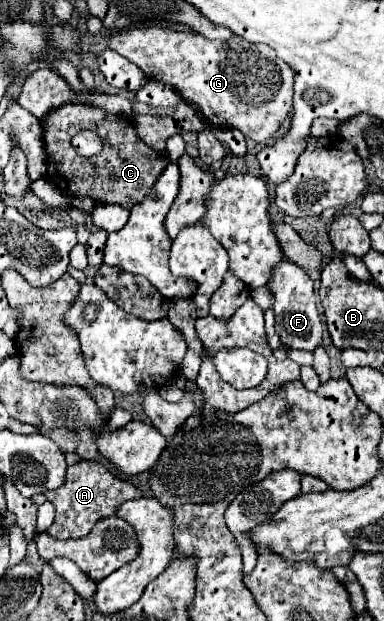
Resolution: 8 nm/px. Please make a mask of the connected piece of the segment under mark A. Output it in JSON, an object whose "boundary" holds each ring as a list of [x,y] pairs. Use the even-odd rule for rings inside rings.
{"boundary":[[[79,461],[77,465],[67,469],[67,481],[63,487],[47,491],[47,501],[55,505],[55,521],[47,527],[47,535],[55,539],[79,539],[81,535],[87,535],[95,523],[103,517],[115,515],[117,507],[123,501],[139,499],[141,491],[115,475],[111,475],[105,467],[99,467],[97,461]]]}

